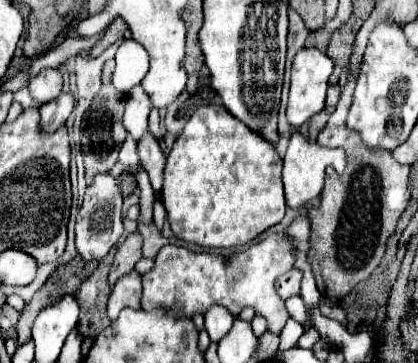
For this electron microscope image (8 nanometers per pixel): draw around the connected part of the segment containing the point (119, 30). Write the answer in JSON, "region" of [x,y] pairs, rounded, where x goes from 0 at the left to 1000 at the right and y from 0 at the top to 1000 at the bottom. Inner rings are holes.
{"region":[[[285,52],[280,63],[270,63],[256,85],[251,85],[251,96],[218,129],[218,140],[213,140],[213,152],[218,157],[237,157],[270,113],[280,113],[280,107],[289,107],[289,102],[299,102],[299,91],[304,91],[304,74],[294,69],[294,52]]]}

